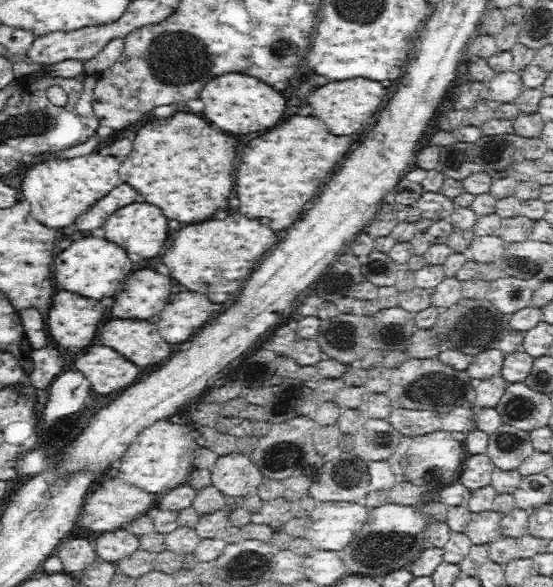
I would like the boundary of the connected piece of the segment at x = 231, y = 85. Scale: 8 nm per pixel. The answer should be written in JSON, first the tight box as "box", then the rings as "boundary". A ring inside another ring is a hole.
{"box":[200,73,284,133],"boundary":[[[226,73],[204,85],[200,99],[204,103],[204,117],[212,119],[220,129],[230,133],[252,133],[266,127],[272,127],[280,121],[284,113],[284,97],[274,91],[270,85],[256,77],[246,77],[242,73]]]}

